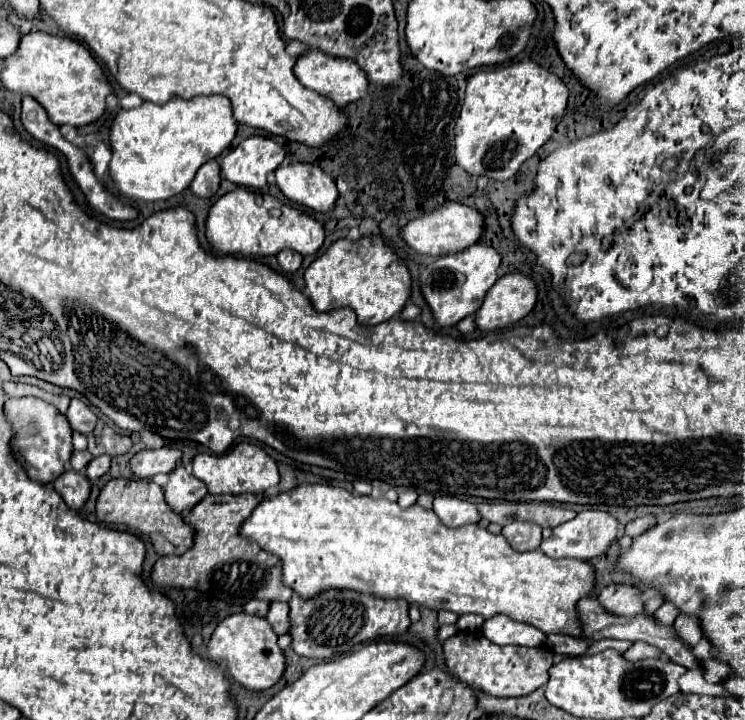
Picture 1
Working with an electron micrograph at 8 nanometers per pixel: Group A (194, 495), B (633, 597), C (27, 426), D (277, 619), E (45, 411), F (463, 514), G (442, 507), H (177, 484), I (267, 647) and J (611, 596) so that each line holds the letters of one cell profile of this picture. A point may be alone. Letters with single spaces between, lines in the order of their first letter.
A H
B J
C E
D
F G
I

